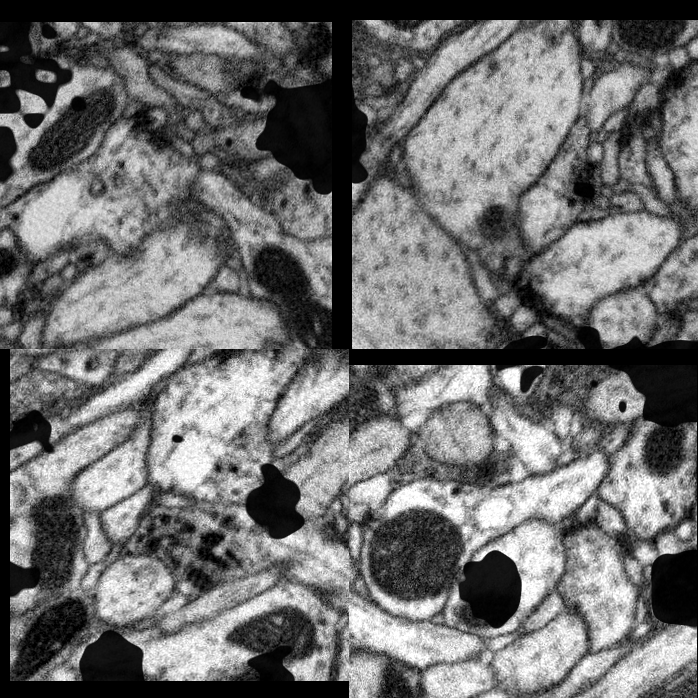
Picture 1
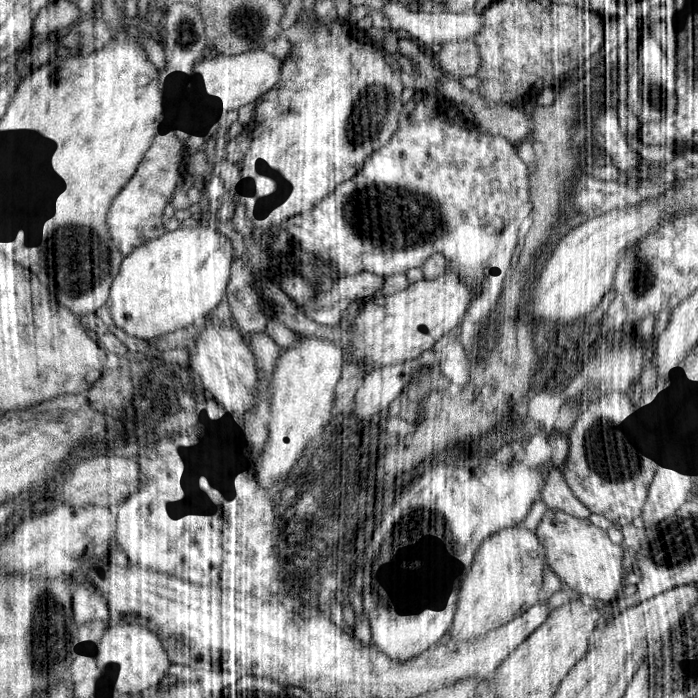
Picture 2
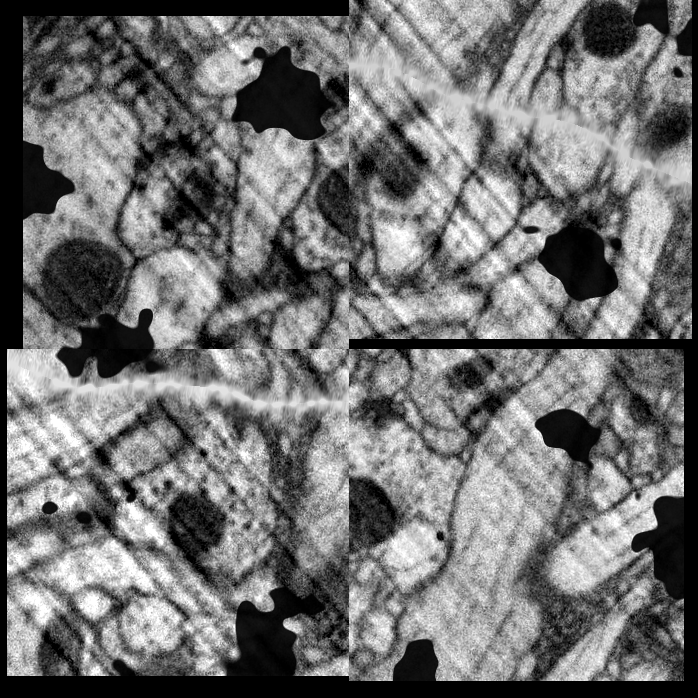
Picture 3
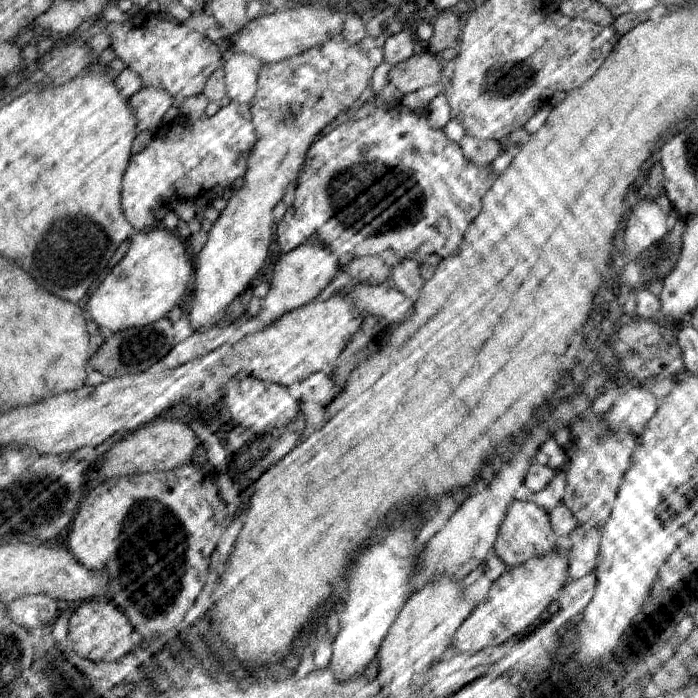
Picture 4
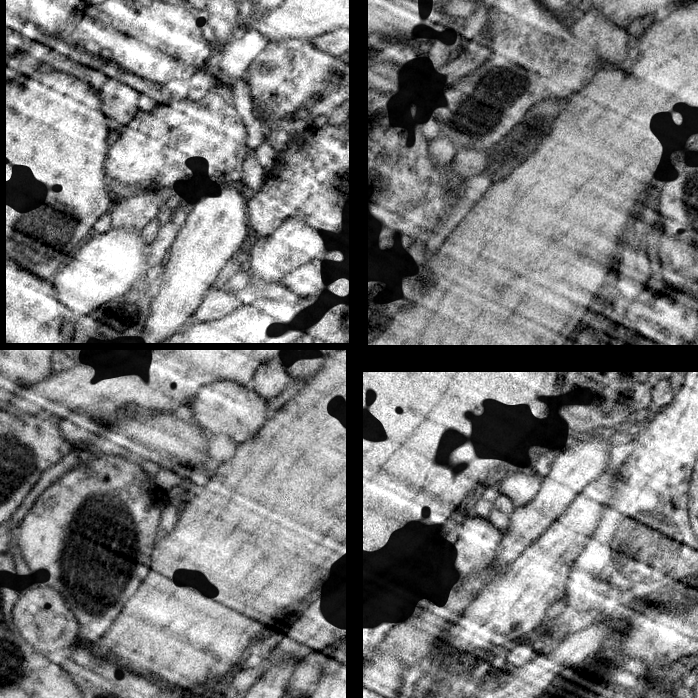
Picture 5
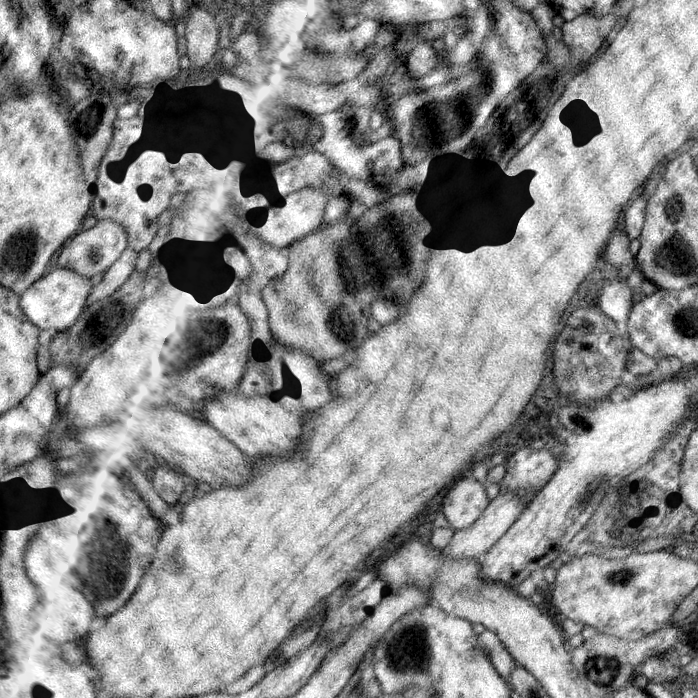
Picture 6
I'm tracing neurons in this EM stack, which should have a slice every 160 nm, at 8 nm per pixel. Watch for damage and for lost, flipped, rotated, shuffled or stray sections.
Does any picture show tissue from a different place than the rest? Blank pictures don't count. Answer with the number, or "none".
none

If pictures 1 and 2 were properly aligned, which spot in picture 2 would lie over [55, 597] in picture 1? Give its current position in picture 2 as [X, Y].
[50, 661]

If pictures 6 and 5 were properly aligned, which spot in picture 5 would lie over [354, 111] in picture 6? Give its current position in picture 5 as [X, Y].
[374, 121]

